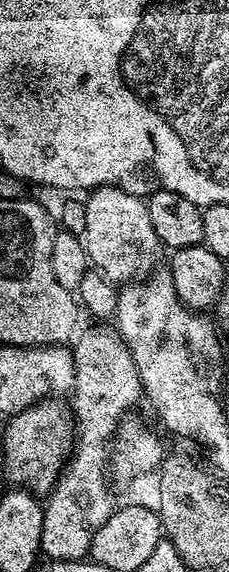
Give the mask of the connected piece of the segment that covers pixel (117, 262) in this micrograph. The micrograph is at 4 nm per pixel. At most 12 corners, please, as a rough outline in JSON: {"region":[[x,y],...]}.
{"region":[[119,187],[84,200],[84,243],[107,280],[149,277],[160,253],[146,200]]}

